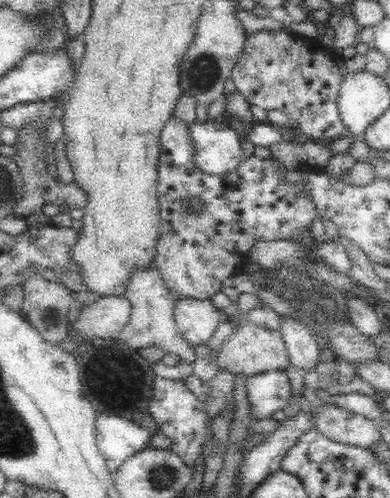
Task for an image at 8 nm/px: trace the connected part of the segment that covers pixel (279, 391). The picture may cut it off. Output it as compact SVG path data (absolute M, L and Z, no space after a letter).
M268 370L247 377L247 416L250 422L258 422L283 410L290 404L292 386L288 375L282 370Z

